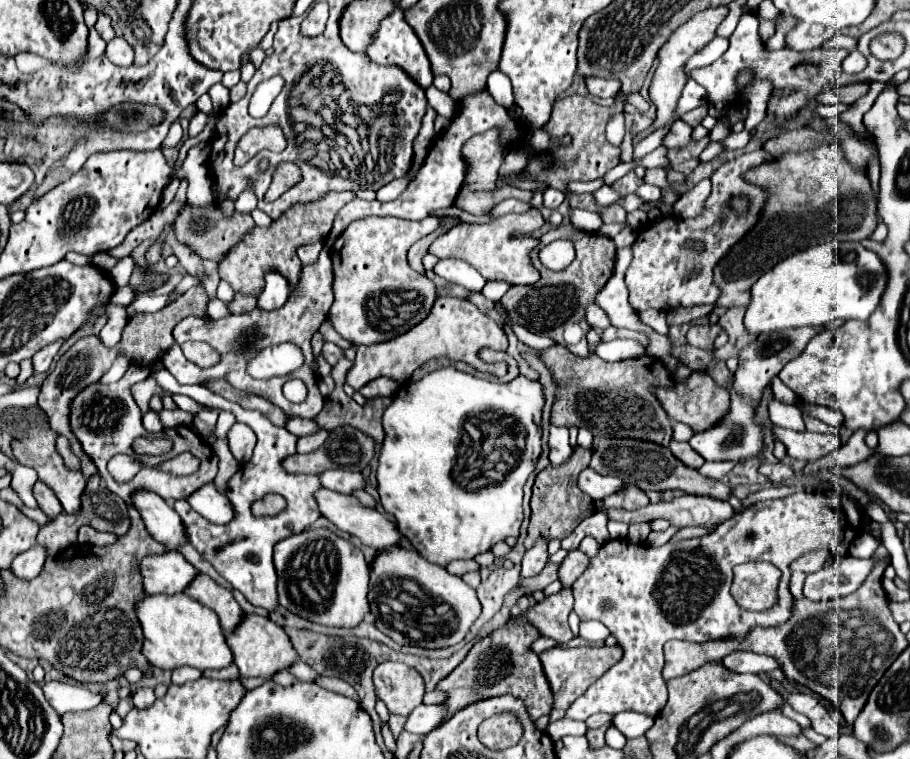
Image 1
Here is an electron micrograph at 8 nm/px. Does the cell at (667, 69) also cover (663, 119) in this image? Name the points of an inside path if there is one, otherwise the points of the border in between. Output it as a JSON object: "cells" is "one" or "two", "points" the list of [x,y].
{"cells":"one","points":[[661,94]]}

